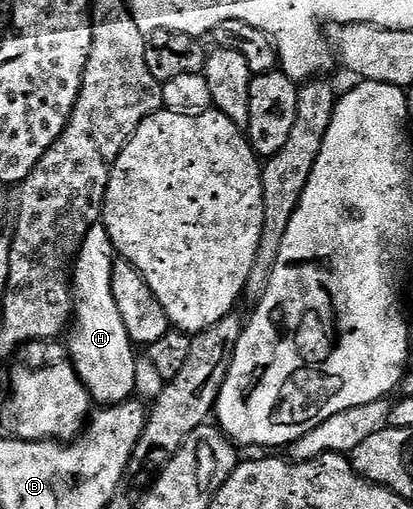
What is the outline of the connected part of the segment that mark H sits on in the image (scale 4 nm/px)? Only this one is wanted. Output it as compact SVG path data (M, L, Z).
M98 223L91 227L91 231L87 231L77 252L77 259L73 262L71 274L73 316L67 333L70 357L68 360L84 383L90 398L96 404L98 401L101 407L113 407L109 405L117 404L120 406L128 402L135 393L135 346L127 335L127 327L123 327L123 317L119 315L114 296L111 295L114 260L115 250L111 235L104 224Z

